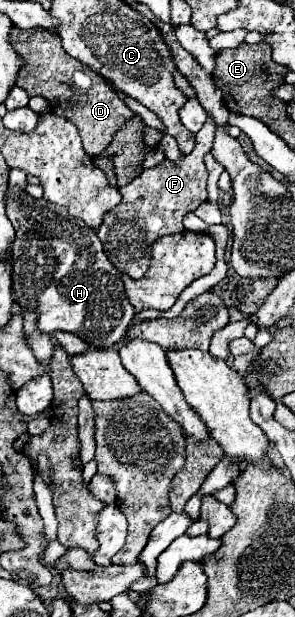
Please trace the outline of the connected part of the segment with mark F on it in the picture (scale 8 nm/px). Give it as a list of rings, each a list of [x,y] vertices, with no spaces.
[[[207,117],[203,129],[195,135],[197,145],[189,155],[183,155],[177,163],[165,157],[159,165],[143,169],[141,175],[119,189],[123,201],[103,215],[103,221],[95,231],[103,243],[105,255],[117,267],[117,271],[127,273],[133,279],[143,277],[151,261],[153,243],[163,235],[181,233],[183,217],[207,201],[207,171],[203,157],[207,151],[211,151],[213,133],[215,123],[211,123],[211,117]]]

